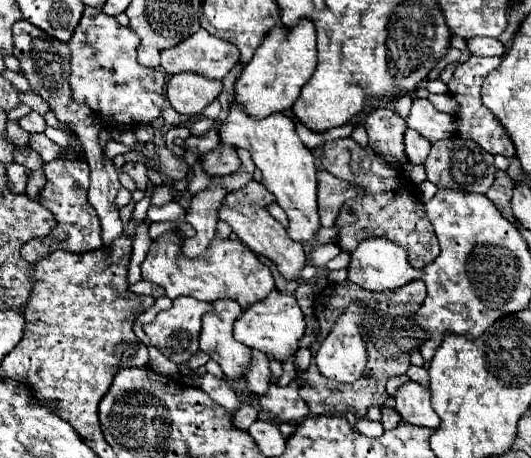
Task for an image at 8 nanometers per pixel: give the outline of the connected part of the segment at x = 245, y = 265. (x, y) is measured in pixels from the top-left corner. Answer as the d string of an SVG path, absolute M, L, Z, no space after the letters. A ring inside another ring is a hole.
M176 229L166 231L152 243L152 249L142 263L142 279L164 287L170 299L176 299L180 295L190 295L210 303L218 299L232 299L242 309L246 309L252 303L266 299L274 291L270 269L260 263L242 241L214 237L208 245L208 251L200 255L200 259L184 259L184 255L180 255L180 241L184 241L184 237L186 235Z

